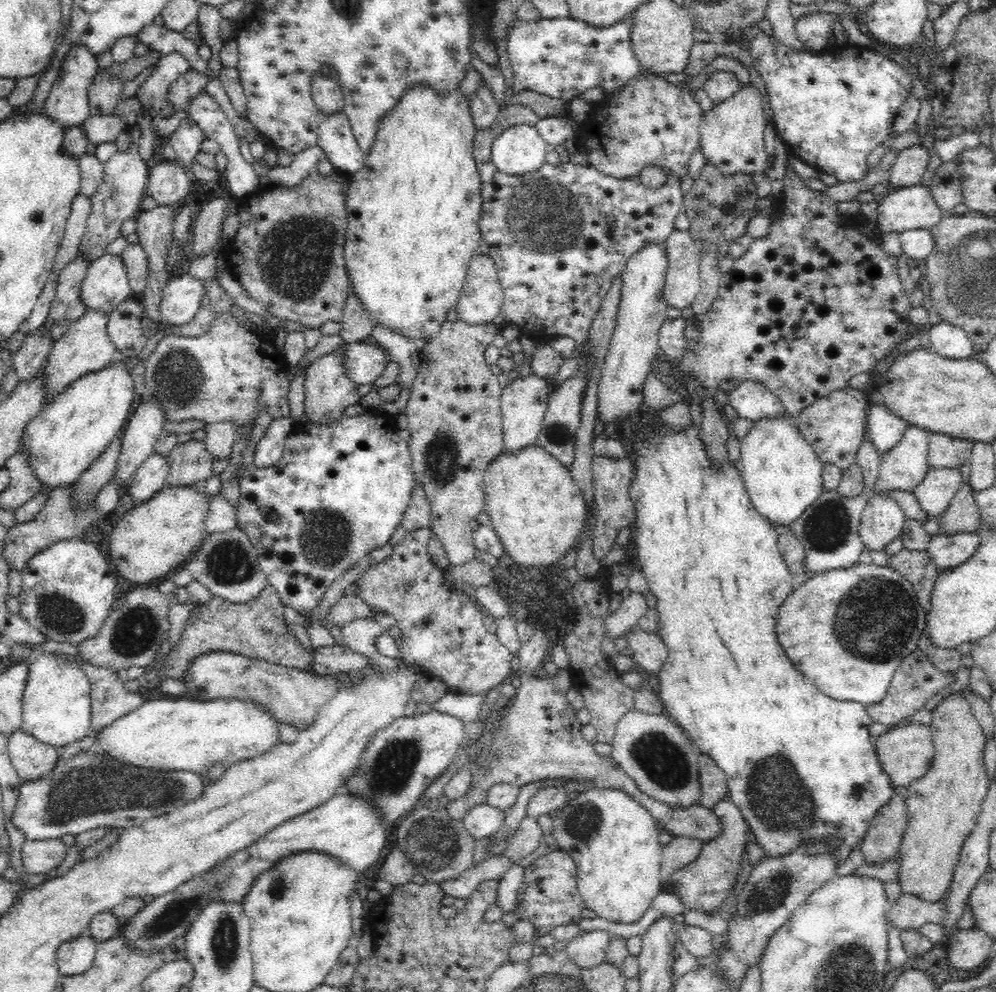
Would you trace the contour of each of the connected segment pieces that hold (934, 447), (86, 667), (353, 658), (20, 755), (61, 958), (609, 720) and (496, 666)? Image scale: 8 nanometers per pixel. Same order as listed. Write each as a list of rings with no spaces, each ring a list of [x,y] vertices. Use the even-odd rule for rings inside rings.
[[[930,433],[928,436],[928,461],[931,470],[963,466],[970,459],[974,443],[974,440]]]
[[[88,663],[80,665],[90,679],[91,722],[92,731],[100,731],[122,718],[126,713],[138,708],[145,700],[142,690],[126,690],[118,671],[111,668],[100,668]]]
[[[331,645],[316,647],[312,650],[313,669],[318,675],[327,675],[330,672],[354,672],[362,670],[364,666],[375,665],[364,655],[348,648],[348,646]]]
[[[21,726],[4,739],[7,739],[9,757],[20,780],[43,777],[55,767],[56,748],[39,741]]]
[[[80,936],[64,942],[56,957],[61,976],[74,976],[88,970],[94,962],[96,950],[97,941],[92,936]]]
[[[608,569],[600,576],[592,579],[578,579],[574,584],[574,602],[578,606],[578,622],[572,627],[572,632],[566,635],[565,651],[570,656],[569,669],[571,682],[583,696],[585,708],[591,714],[591,724],[596,728],[596,742],[613,746],[618,721],[628,711],[635,709],[634,689],[624,685],[609,660],[600,654],[600,644],[604,638],[604,623],[610,614],[609,596],[612,590],[609,588],[607,578]]]
[[[420,527],[407,532],[403,540],[392,547],[385,560],[362,569],[354,582],[355,594],[368,604],[372,612],[384,612],[396,619],[399,637],[403,642],[403,647],[399,650],[401,660],[416,663],[422,667],[425,674],[437,676],[448,687],[448,691],[482,694],[511,676],[510,660],[514,654],[495,634],[486,630],[485,612],[476,601],[472,601],[468,594],[453,592],[443,584],[441,568],[435,565],[428,555],[429,536],[430,528]]]

